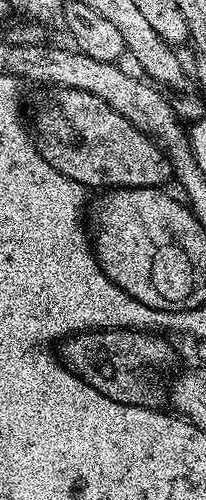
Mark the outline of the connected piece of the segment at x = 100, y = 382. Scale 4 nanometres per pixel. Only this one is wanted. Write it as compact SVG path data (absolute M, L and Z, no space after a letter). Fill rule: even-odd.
M85 330L81 334L73 334L62 339L63 342L57 349L57 357L68 370L71 370L81 380L85 380L85 384L89 384L93 388L97 388L97 392L101 392L105 396L109 396L109 400L117 400L121 404L129 404L130 406L145 406L148 408L162 407L162 402L166 403L169 398L169 382L163 379L163 375L167 370L171 370L175 366L175 350L166 342L164 335L159 332L148 332L146 330Z

